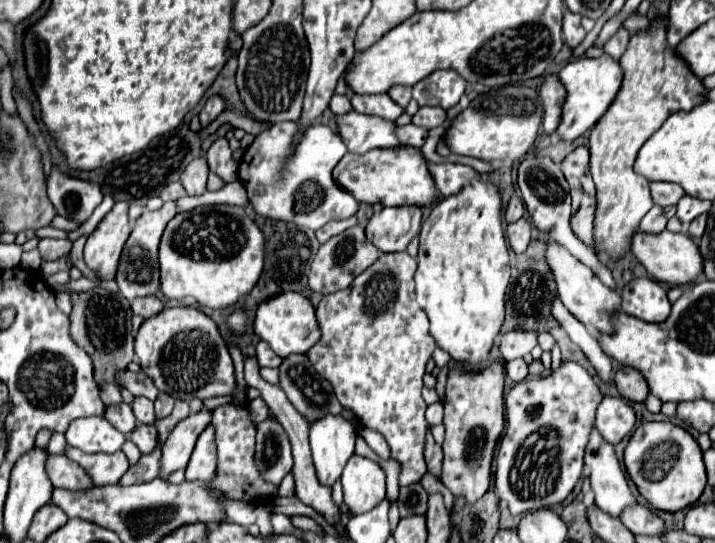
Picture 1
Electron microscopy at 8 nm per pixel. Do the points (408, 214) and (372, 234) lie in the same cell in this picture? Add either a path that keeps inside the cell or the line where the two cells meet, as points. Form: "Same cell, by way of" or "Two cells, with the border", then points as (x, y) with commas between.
Same cell, by way of (389, 225)

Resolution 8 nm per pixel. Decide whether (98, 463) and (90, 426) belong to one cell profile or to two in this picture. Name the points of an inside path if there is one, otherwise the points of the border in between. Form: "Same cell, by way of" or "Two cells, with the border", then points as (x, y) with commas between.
Two cells, with the border (67, 446), (80, 449), (81, 451), (84, 451), (88, 454), (111, 454), (116, 453), (117, 451), (119, 451), (119, 449), (122, 449)

